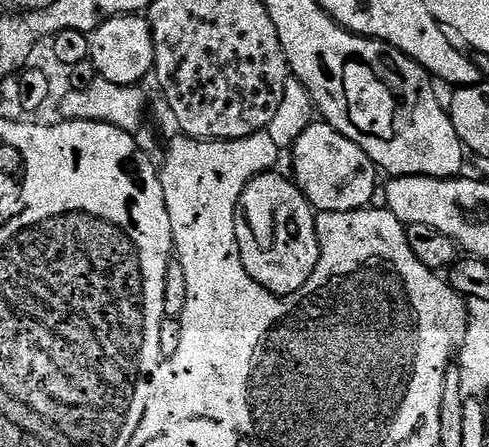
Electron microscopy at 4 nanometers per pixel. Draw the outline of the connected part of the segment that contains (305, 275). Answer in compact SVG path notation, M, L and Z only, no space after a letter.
M271 170L257 176L240 194L238 209L234 215L236 222L236 242L238 253L244 262L244 270L260 286L264 286L274 296L290 296L298 292L312 278L318 265L318 222L315 209L306 201L306 196L293 179L277 176Z

